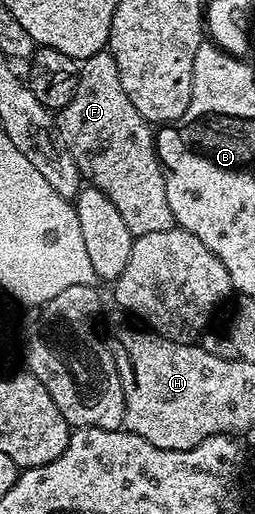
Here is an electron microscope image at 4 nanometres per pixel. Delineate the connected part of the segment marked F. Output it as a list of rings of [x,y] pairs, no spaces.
[[[108,49],[80,63],[75,96],[56,115],[55,130],[60,145],[68,150],[82,175],[115,204],[123,224],[134,236],[174,229],[171,204],[167,204],[165,171],[157,159],[154,127],[135,112],[135,104],[123,92],[119,64],[115,64]]]

